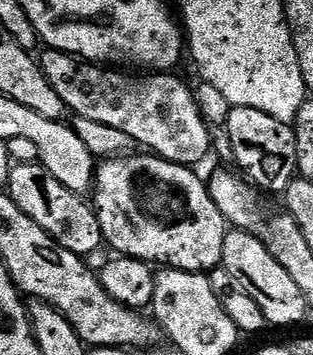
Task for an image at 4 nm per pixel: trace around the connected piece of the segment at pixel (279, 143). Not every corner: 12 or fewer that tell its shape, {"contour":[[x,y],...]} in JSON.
{"contour":[[233,107],[226,134],[243,178],[283,193],[297,178],[296,133]]}

